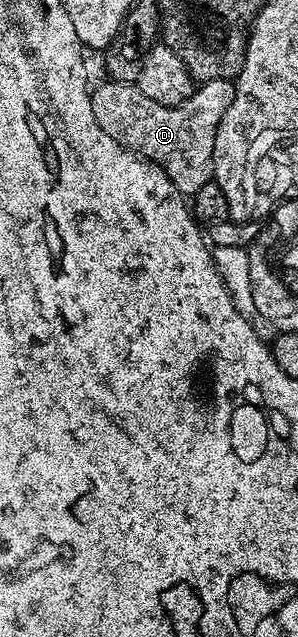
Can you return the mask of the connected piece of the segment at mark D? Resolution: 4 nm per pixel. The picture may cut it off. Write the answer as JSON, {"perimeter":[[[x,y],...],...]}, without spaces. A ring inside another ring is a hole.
{"perimeter":[[[206,79],[194,90],[191,98],[177,107],[159,105],[159,101],[151,101],[151,97],[143,97],[143,93],[132,83],[104,82],[92,88],[91,109],[95,113],[95,121],[99,121],[99,129],[103,129],[107,137],[119,141],[119,145],[134,151],[141,158],[156,163],[167,173],[167,177],[177,186],[177,190],[186,197],[192,197],[199,188],[213,179],[215,133],[219,129],[223,113],[227,113],[227,105],[231,105],[235,97],[234,80]]]}

